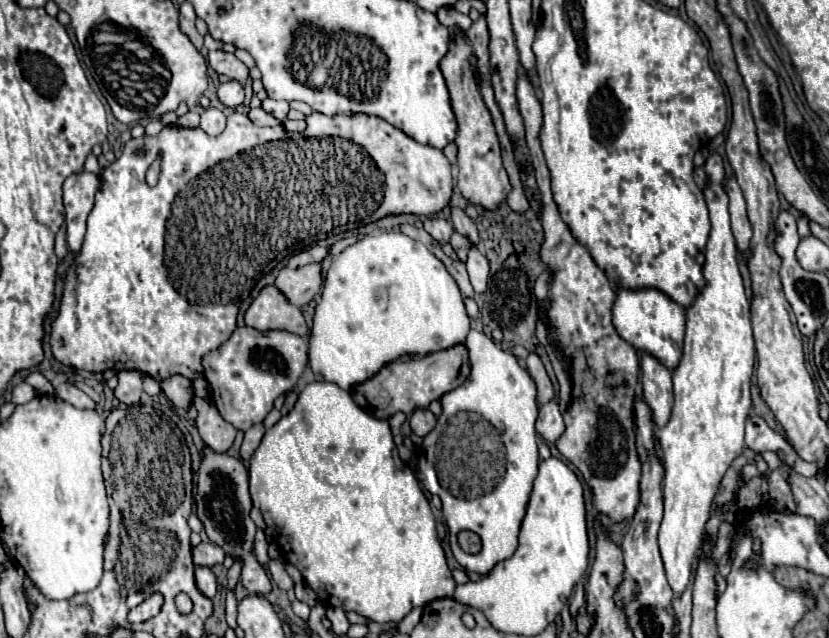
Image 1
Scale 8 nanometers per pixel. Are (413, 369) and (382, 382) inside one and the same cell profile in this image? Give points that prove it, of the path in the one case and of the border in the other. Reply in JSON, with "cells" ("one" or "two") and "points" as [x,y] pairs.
{"cells":"one","points":[[397,380]]}

